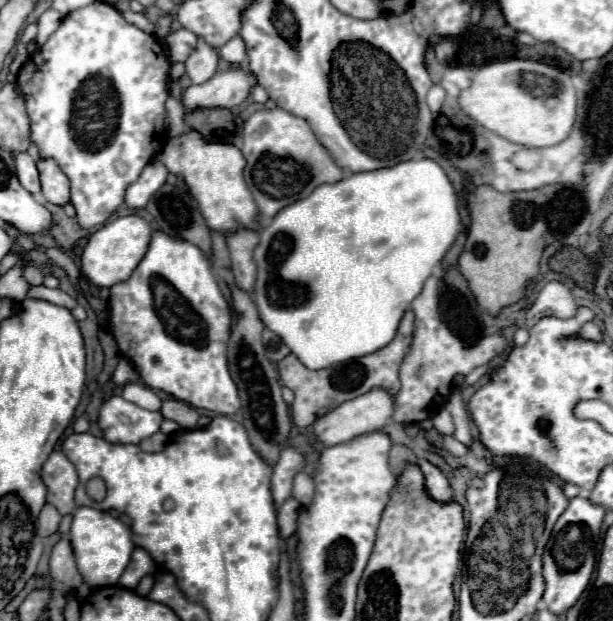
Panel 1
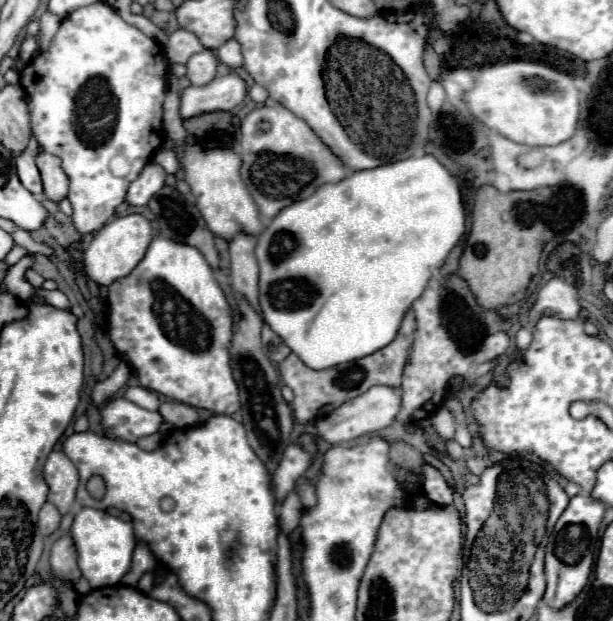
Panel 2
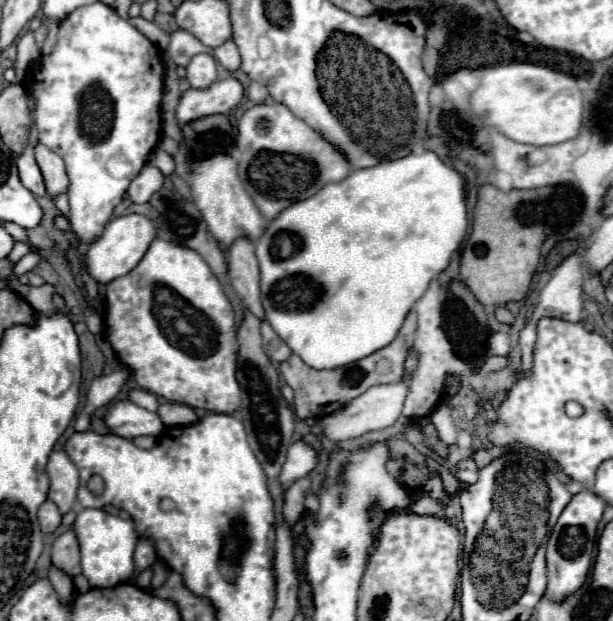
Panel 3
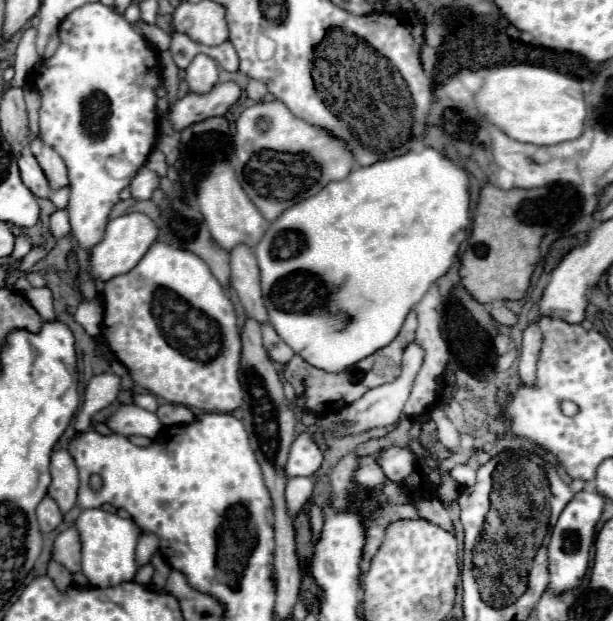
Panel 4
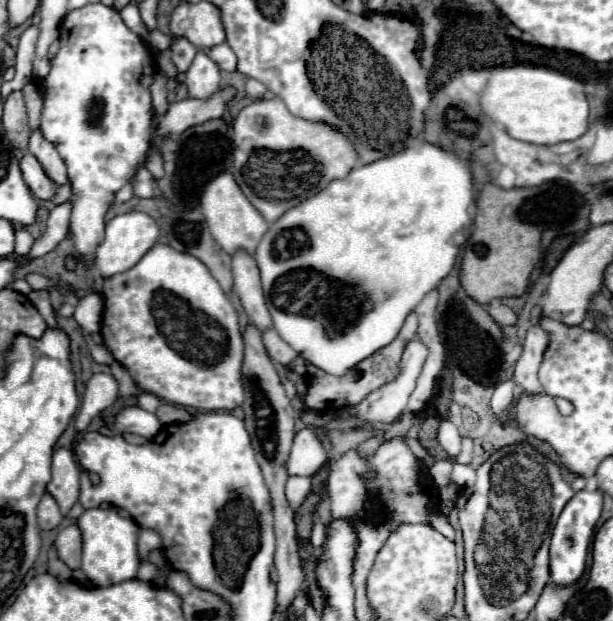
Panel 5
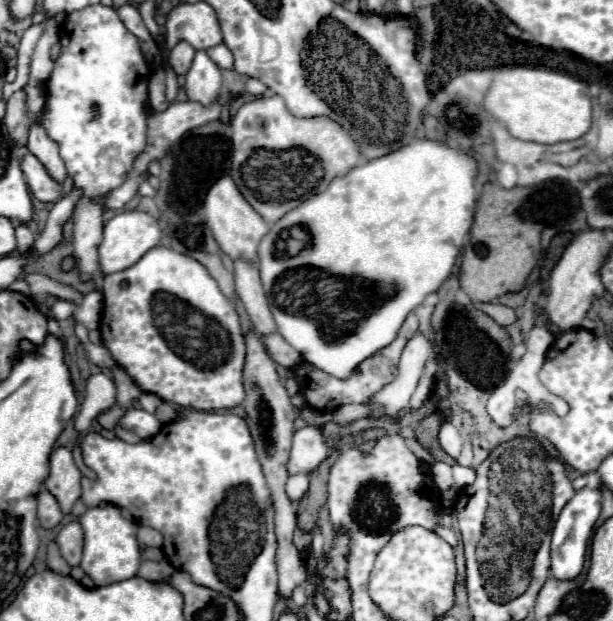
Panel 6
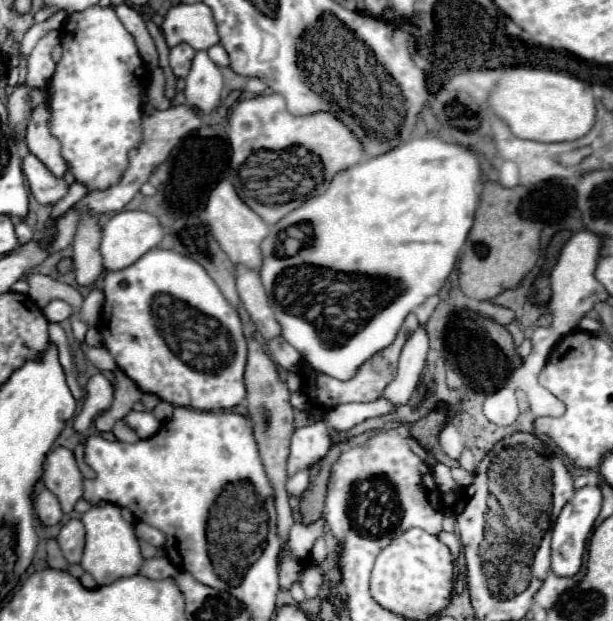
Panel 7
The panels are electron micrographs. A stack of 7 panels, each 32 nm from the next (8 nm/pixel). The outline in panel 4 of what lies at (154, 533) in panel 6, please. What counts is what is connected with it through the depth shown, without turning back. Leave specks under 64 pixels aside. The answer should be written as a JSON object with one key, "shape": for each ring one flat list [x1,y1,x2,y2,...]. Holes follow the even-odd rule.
{"shape":[[140,534,138,546,136,546,136,564,138,566,150,564,156,550,158,550,158,538,154,534]]}

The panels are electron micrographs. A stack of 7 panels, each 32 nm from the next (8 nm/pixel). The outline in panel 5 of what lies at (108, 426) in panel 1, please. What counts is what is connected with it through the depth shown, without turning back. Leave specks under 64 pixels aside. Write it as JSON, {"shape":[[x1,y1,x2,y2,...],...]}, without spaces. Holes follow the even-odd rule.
{"shape":[[126,406,126,408,122,408,116,414,114,424,112,424,112,430,116,434,132,432,132,434,144,436,148,440,152,440,156,436,156,432,160,432,160,428,162,428,162,424,156,418,156,414,146,412,146,410,138,408,138,406]]}

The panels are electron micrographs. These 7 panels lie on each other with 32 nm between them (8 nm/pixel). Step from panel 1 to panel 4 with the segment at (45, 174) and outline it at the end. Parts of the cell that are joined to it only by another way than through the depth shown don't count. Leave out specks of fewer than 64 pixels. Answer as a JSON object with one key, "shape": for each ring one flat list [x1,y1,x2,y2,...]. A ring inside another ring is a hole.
{"shape":[[34,138,30,142,30,150,34,152,44,176,50,182,52,190,60,190,64,186,68,186,68,176,66,176,66,166,62,162,62,158,50,148,46,146,40,138]]}

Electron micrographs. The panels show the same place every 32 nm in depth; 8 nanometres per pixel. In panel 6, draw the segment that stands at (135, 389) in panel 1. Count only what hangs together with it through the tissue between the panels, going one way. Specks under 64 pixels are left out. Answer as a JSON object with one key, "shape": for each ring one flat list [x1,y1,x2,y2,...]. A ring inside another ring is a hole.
{"shape":[[144,392,144,394,138,398,138,404,140,404,146,412,154,412,160,402,162,402,162,400,160,400,156,394,148,394,148,392]]}

